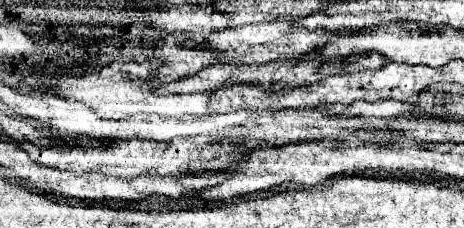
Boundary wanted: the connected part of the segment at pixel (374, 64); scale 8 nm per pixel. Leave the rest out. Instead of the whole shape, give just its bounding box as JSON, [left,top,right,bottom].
[362,52,386,70]

